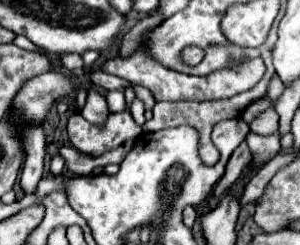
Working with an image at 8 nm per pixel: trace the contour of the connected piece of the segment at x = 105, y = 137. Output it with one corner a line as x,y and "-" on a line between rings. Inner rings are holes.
130,112
110,114
110,120
106,120
102,130
90,126
80,114
74,114
68,120
68,138
72,146
88,156
102,156
140,134
142,128
134,122

